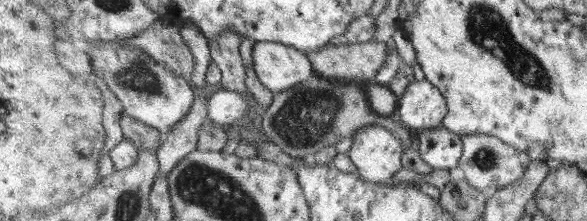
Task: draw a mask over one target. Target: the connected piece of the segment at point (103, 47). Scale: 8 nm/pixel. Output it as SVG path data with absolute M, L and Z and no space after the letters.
M123 40L98 44L97 49L86 48L91 53L94 76L101 78L121 101L124 115L134 117L167 135L183 121L183 117L191 113L196 100L189 85L191 80L177 77L151 55L143 53L141 47L137 49L135 45L125 45Z

